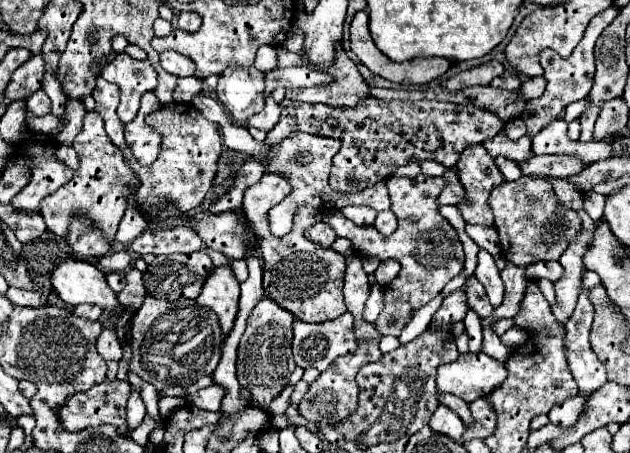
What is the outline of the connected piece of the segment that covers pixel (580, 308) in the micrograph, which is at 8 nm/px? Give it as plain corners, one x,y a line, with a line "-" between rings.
583,271
583,285
581,285
581,291
579,291
579,301
577,301
577,307
571,315
571,319
567,321
565,325
565,347
567,347
567,361
569,361
569,369
571,369
571,375
573,379
577,381
579,385
579,395
589,401
591,393
595,393
595,389
599,389
601,385
607,383
607,371
605,371
605,365
599,363
599,359
595,357
593,349
591,349
591,343
589,343
589,329
591,329
591,323
593,323
593,307
591,307
591,301
589,301
589,293
595,285
601,285
599,281
599,275
595,271

